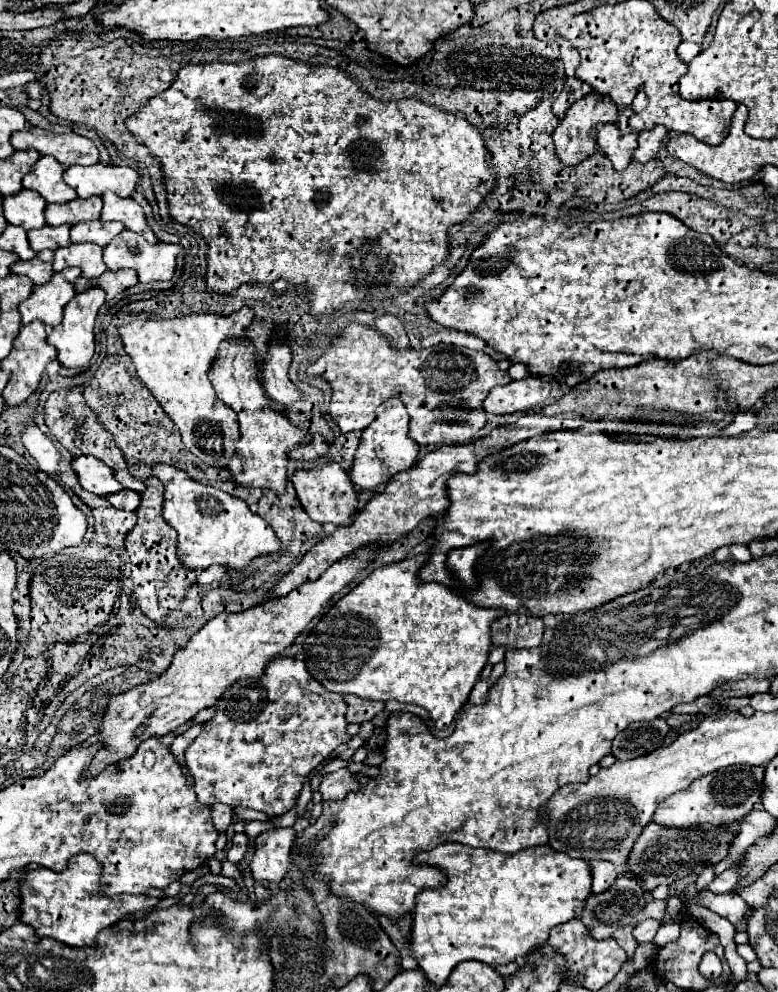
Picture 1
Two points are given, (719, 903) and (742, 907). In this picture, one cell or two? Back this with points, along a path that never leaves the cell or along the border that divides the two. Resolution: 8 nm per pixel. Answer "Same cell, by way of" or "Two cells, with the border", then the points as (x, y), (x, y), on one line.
Same cell, by way of (730, 906)

